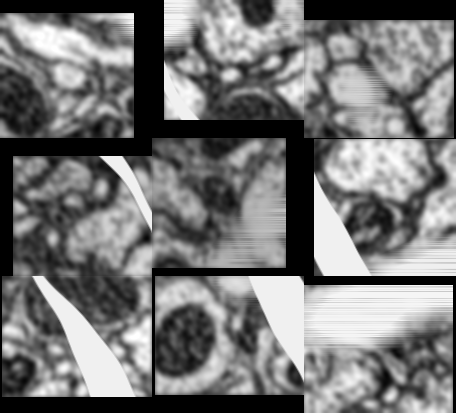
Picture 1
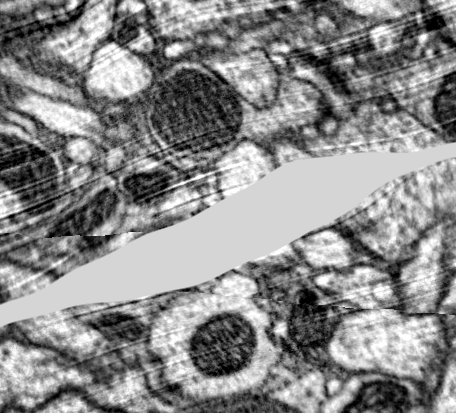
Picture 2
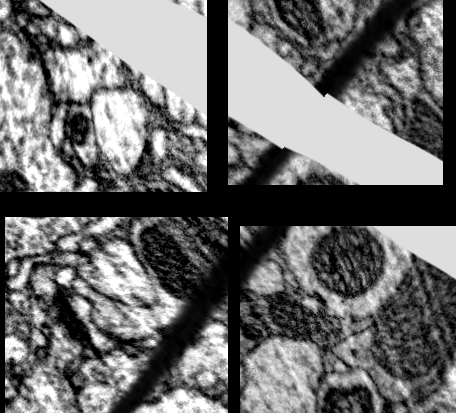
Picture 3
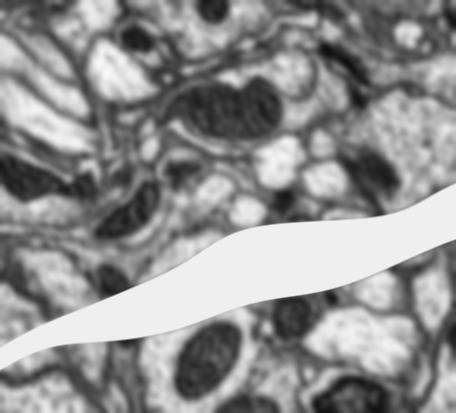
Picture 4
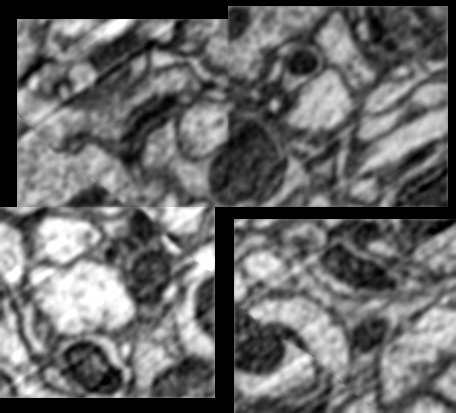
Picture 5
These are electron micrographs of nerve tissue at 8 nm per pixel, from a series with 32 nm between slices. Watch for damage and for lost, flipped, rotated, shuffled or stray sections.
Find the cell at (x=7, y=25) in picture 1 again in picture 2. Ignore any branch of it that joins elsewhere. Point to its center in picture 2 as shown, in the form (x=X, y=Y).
(x=67, y=120)

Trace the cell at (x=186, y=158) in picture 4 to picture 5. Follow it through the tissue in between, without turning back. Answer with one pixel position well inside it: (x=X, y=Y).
(x=294, y=239)

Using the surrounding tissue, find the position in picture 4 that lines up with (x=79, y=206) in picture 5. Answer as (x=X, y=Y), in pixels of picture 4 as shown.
(x=376, y=162)

